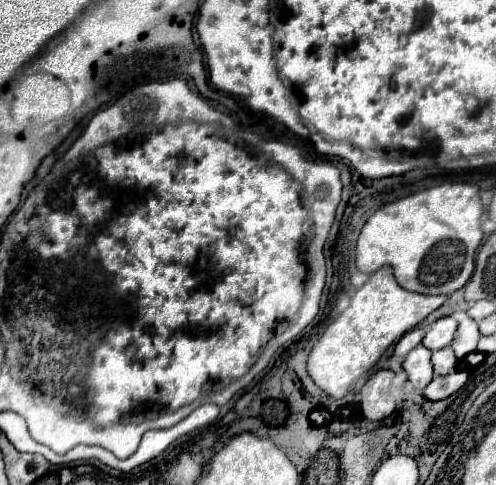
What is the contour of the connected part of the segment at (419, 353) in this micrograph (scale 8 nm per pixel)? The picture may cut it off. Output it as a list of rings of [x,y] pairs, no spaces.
[[[418,345],[404,359],[404,371],[406,371],[410,383],[418,389],[424,389],[434,377],[430,355],[432,355],[430,349],[424,349],[424,345]]]

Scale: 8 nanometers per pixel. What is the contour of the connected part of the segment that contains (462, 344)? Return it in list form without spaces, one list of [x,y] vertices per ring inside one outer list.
[[[470,317],[462,319],[460,325],[458,325],[458,331],[456,331],[456,337],[452,341],[452,349],[456,353],[458,359],[466,357],[468,353],[476,351],[476,345],[478,345],[478,339],[480,339],[480,331],[478,331],[478,323]]]

